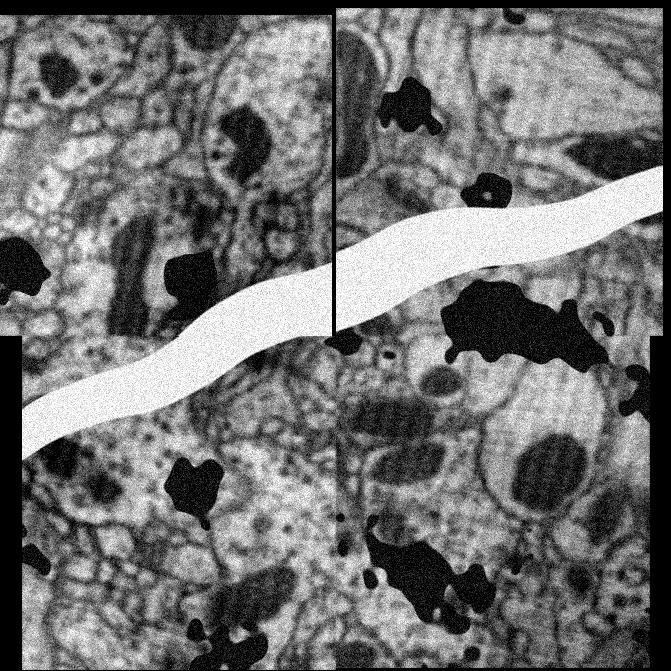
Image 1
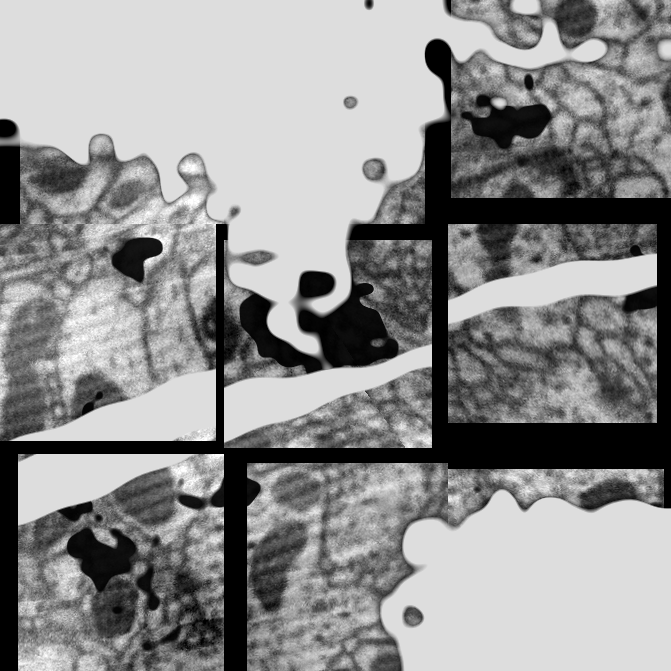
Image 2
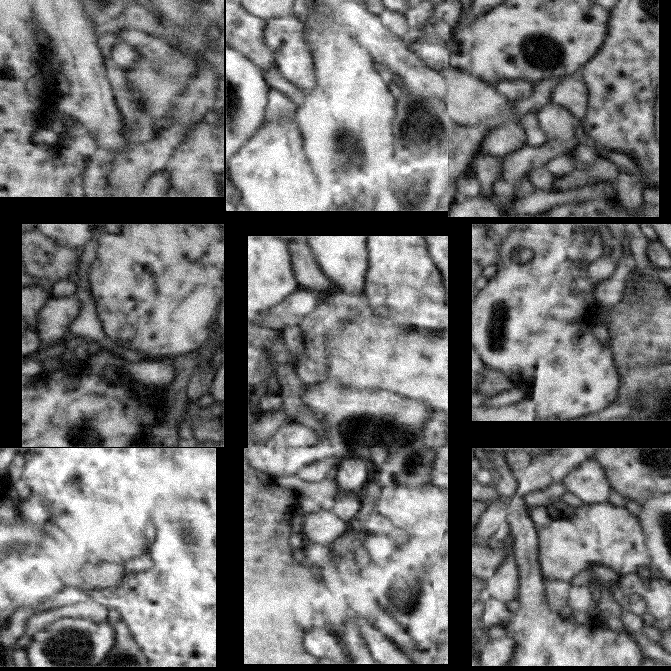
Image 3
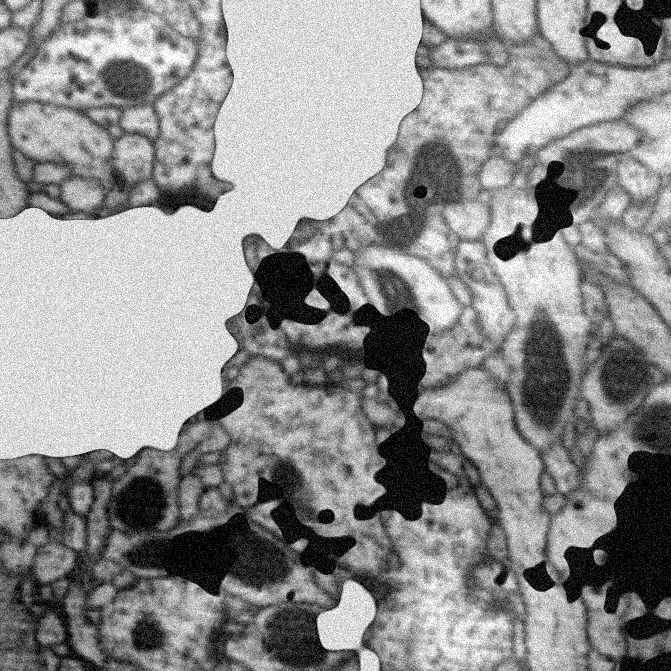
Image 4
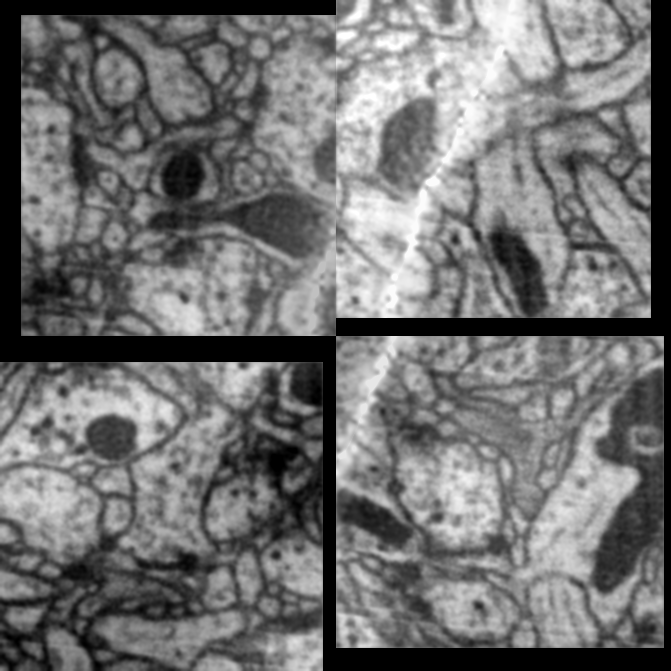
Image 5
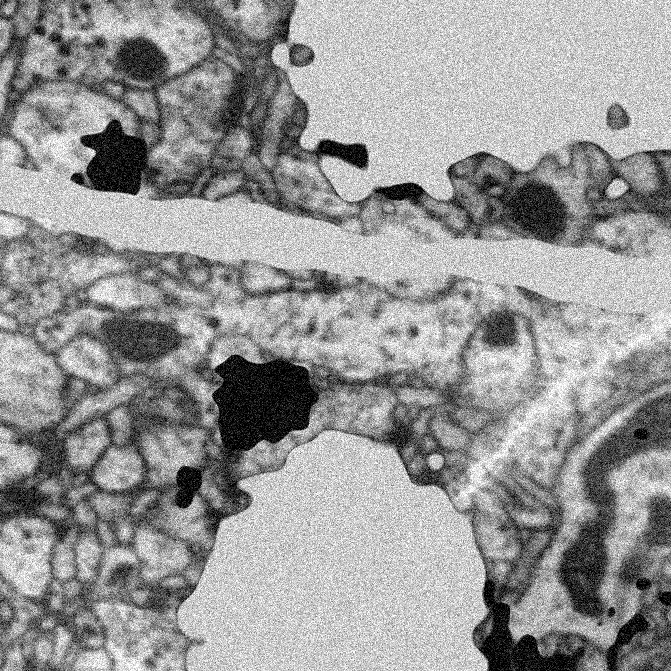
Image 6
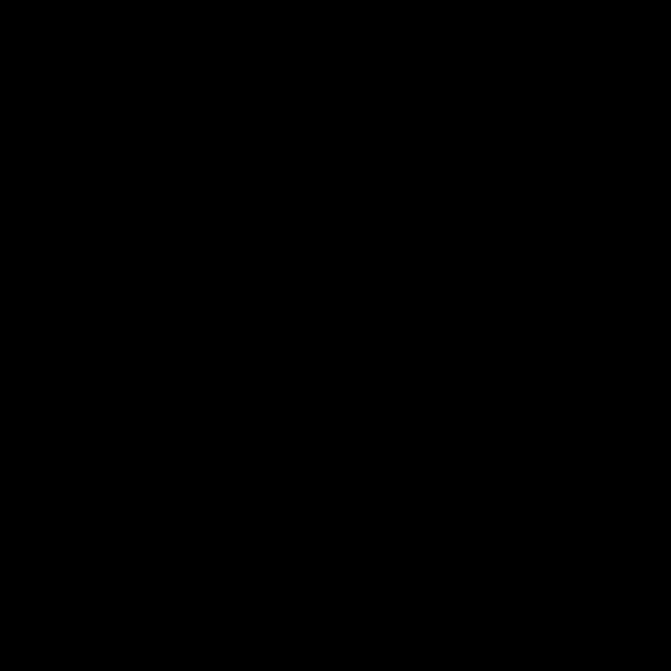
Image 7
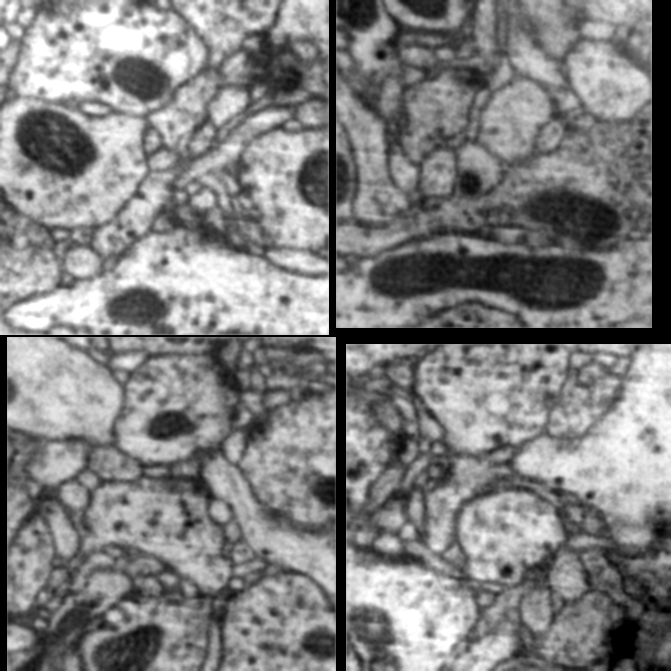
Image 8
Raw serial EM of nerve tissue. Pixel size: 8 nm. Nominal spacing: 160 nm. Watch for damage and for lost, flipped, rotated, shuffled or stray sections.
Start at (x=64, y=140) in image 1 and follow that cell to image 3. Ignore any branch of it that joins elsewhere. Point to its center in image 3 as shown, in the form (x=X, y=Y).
(x=498, y=142)

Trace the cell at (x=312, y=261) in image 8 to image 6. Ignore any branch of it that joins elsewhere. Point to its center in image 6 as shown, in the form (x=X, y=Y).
(x=257, y=276)

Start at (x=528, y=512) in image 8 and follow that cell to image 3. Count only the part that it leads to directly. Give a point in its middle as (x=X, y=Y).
(x=188, y=614)

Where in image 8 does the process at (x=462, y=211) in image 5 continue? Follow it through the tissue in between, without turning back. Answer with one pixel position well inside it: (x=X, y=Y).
(x=476, y=171)

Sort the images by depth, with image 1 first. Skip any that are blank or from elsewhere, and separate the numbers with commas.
1, 2, 3, 4, 5, 6, 8

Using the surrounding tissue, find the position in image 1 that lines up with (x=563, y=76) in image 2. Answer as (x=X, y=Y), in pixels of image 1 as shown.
(x=81, y=137)

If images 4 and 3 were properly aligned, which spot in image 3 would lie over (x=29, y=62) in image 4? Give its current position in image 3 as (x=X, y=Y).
(x=458, y=36)

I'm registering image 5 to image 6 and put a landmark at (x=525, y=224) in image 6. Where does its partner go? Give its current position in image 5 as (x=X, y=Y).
(x=490, y=244)

